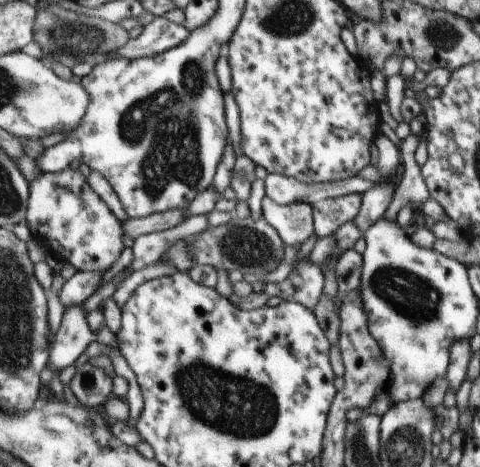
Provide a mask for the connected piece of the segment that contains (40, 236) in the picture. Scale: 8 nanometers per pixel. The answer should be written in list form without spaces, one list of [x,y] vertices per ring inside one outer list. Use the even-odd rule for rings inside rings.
[[[67,167],[59,173],[40,172],[29,182],[25,222],[48,253],[63,257],[78,272],[105,273],[123,251],[121,223],[91,189],[79,169]]]

